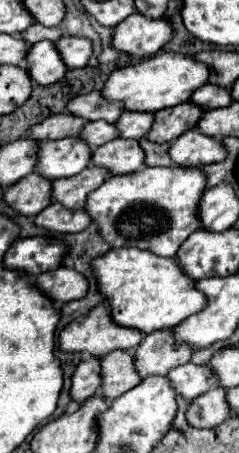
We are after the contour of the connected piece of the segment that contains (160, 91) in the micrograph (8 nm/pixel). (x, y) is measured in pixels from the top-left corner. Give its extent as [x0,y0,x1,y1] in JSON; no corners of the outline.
[101,52,209,112]

